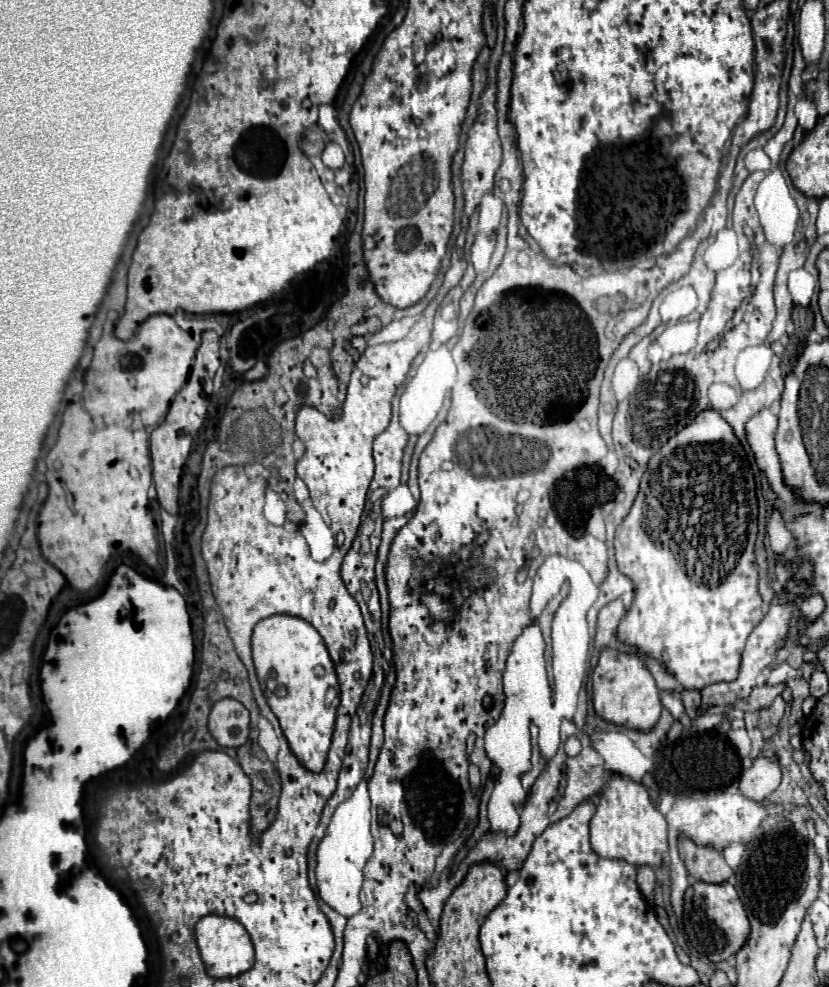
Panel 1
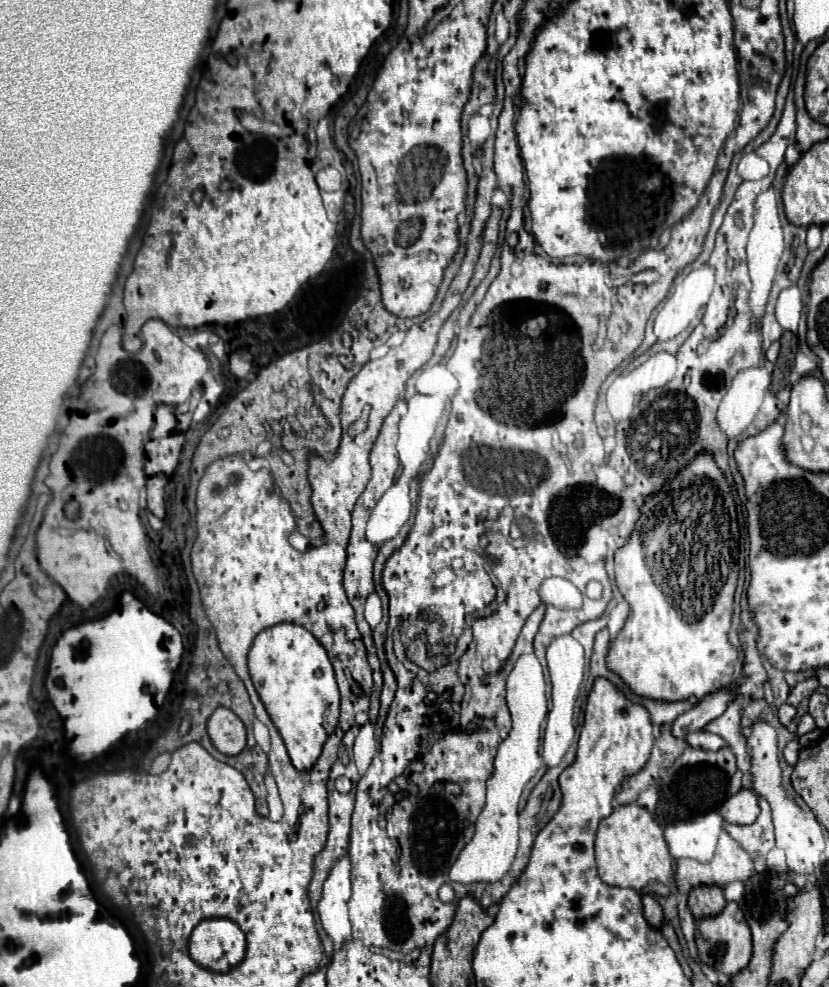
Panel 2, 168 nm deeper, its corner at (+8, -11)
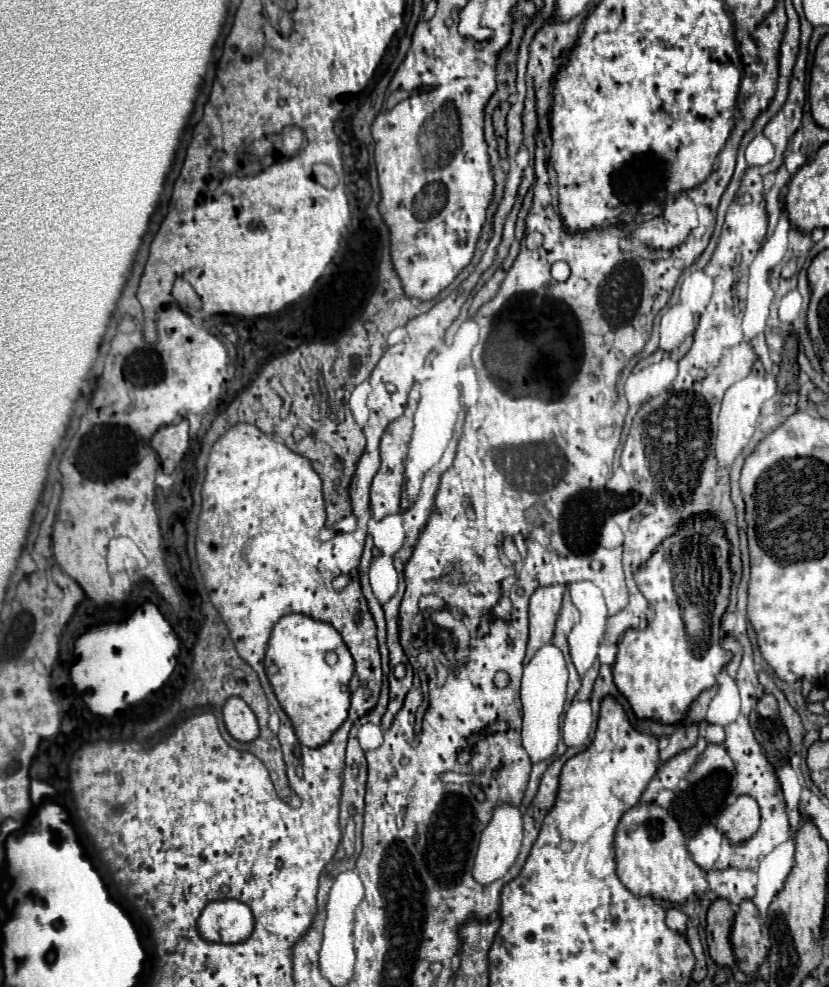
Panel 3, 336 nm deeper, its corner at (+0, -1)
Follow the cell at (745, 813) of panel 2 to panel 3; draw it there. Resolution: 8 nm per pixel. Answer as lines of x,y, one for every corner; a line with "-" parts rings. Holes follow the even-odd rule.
742,795
728,805
716,821
716,829
726,835
730,843
744,843
744,839
750,839
758,831
758,825
760,809
758,803
748,795

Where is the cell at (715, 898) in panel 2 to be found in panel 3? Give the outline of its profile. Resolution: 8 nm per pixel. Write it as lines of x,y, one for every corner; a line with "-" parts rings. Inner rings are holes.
718,899
708,911
706,943
710,957
722,967
734,967
736,959
730,945
730,929
734,923
734,909
728,901

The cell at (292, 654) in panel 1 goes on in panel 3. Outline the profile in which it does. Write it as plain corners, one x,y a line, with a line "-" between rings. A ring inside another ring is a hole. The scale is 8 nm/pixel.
302,613
284,615
272,629
268,651
266,651
266,665
274,665
274,667
266,667
268,679
272,683
272,689
280,701
282,709
292,719
292,725
294,725
294,731
300,739
300,743
306,747
324,745
332,737
332,733
344,723
344,719
348,717
348,709
350,709
348,683
354,675
354,659
352,659
344,639
342,639
342,635
330,623
316,621
308,615
302,615
-
330,653
336,655
334,663
328,661

